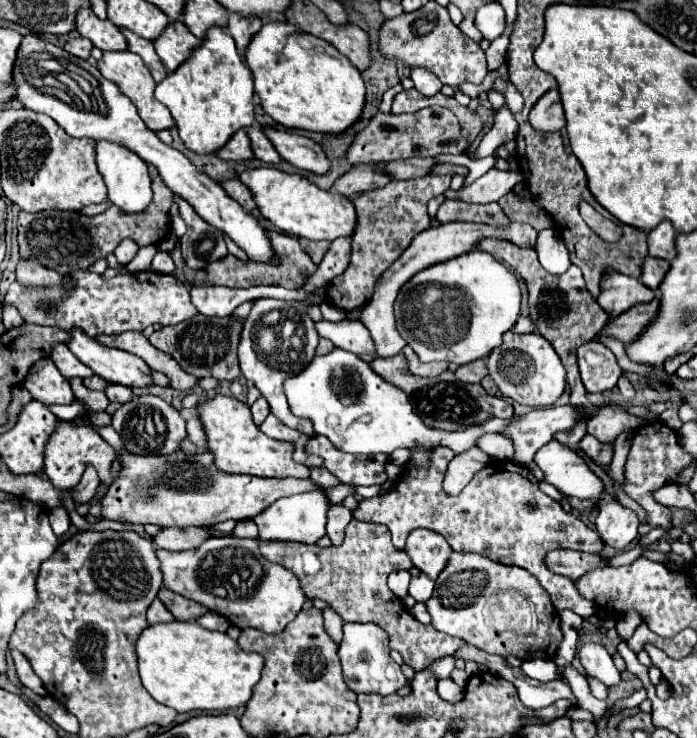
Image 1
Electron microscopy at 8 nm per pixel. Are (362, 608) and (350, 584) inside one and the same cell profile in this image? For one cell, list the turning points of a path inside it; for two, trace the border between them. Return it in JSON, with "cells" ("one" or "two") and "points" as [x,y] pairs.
{"cells":"one","points":[[357,596]]}

